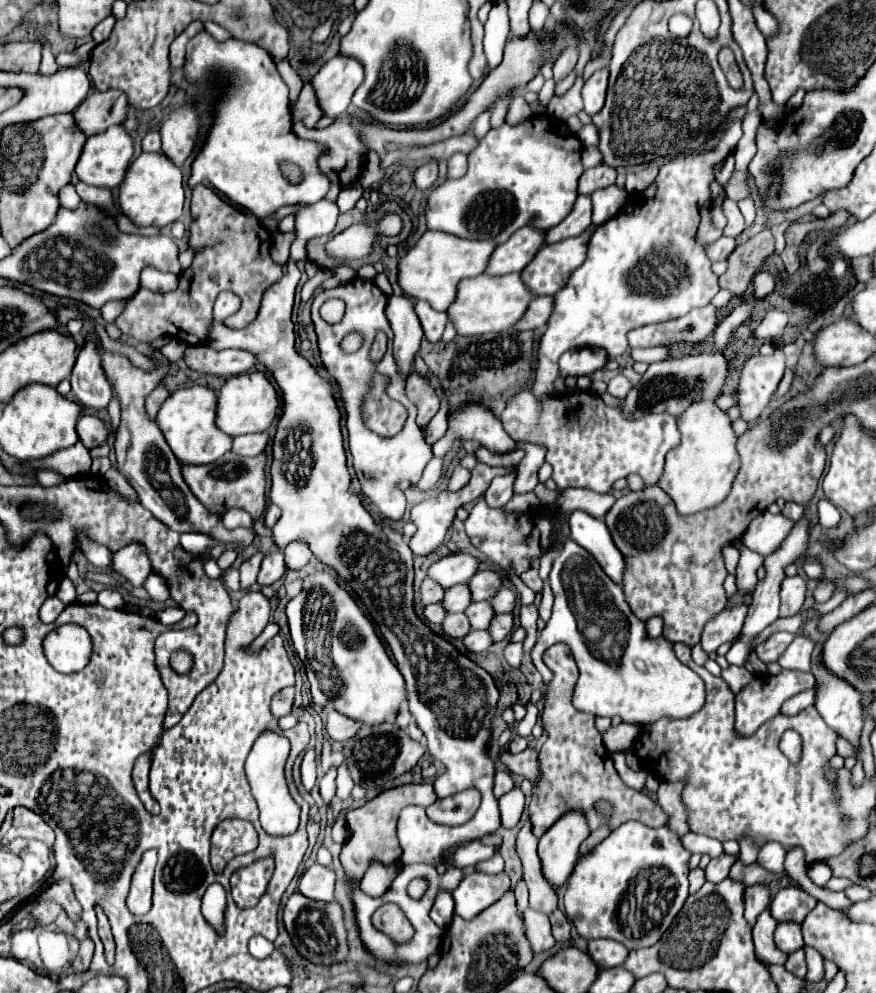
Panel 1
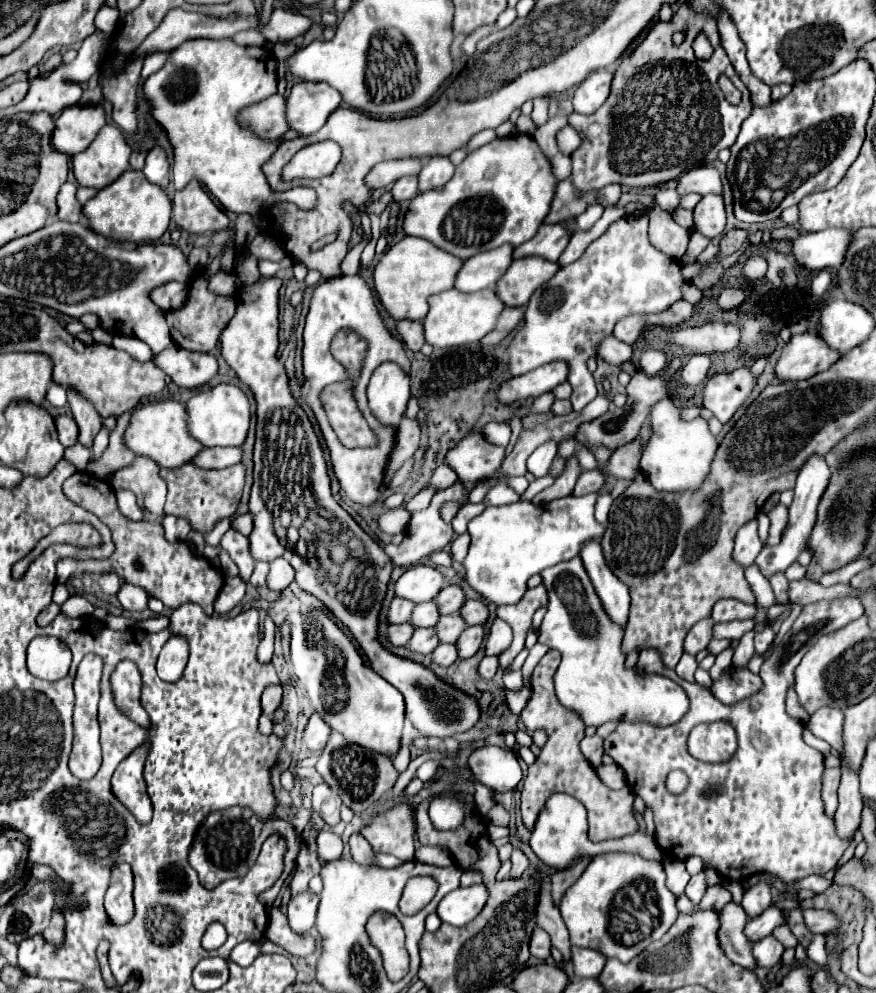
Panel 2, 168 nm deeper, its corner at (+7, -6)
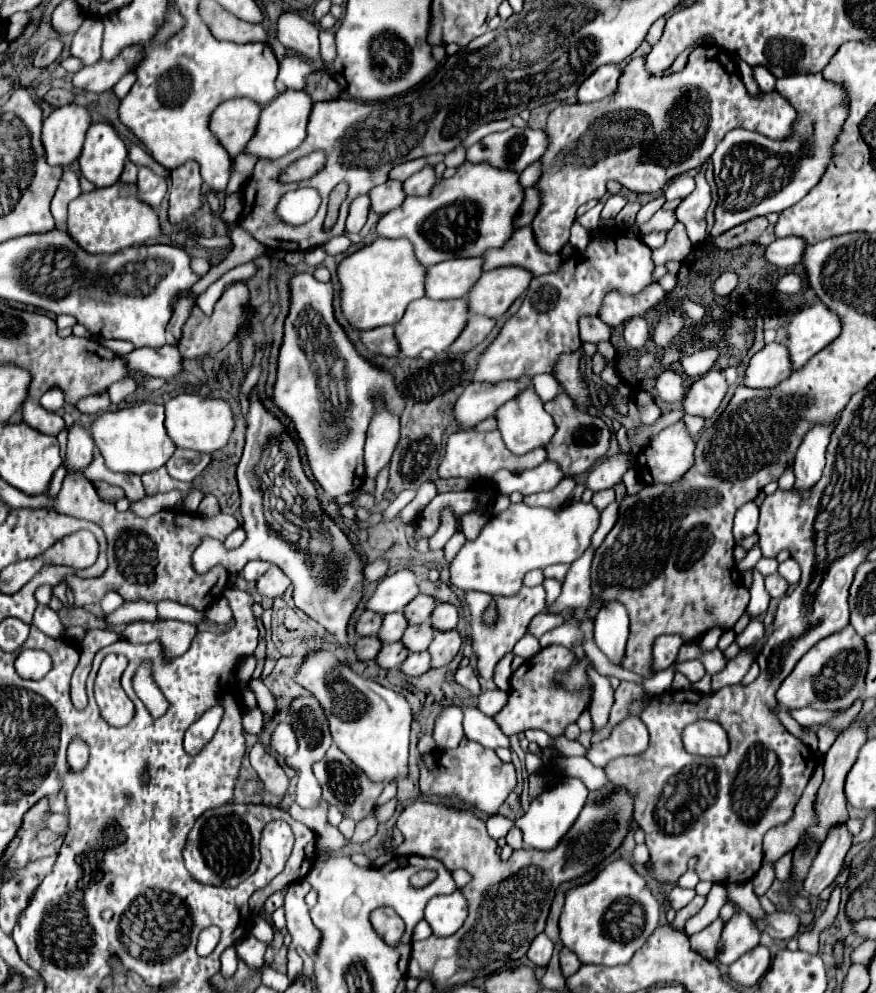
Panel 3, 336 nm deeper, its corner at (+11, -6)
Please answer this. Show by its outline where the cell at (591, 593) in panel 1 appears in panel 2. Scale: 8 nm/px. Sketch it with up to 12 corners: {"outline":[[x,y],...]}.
{"outline":[[580,556],[546,568],[538,642],[586,726],[670,726],[690,698],[626,668],[624,628]]}

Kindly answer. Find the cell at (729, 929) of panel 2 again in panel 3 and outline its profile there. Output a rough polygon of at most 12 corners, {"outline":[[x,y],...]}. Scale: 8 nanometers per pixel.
{"outline":[[724,922],[690,936],[690,948],[712,962],[718,954]]}

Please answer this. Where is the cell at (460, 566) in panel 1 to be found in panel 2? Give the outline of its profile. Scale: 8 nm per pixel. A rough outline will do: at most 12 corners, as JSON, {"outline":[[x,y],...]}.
{"outline":[[430,564],[408,568],[396,596],[416,604],[444,588],[444,574]]}

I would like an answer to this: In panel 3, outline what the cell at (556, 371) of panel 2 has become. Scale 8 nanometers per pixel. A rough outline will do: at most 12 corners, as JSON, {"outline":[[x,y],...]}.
{"outline":[[530,378],[500,384],[472,382],[452,412],[472,428],[512,400]]}

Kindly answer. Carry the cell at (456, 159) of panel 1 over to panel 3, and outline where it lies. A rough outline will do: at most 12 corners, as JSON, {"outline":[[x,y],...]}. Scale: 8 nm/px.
{"outline":[[432,166],[404,180],[406,196],[428,196],[436,174]]}

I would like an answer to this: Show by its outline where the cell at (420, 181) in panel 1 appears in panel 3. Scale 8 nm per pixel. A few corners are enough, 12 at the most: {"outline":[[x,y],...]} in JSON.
{"outline":[[388,180],[368,192],[370,210],[384,214],[404,202],[402,182]]}

